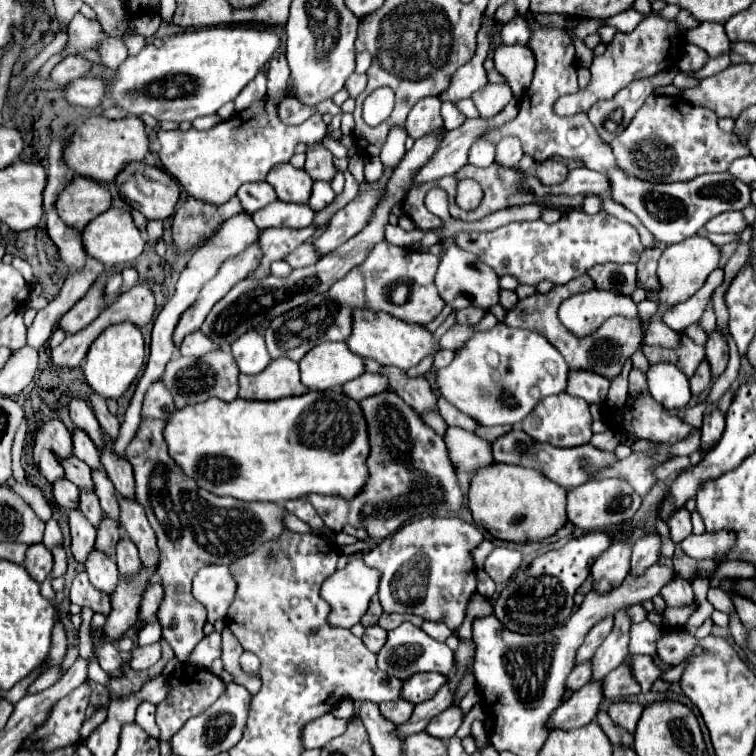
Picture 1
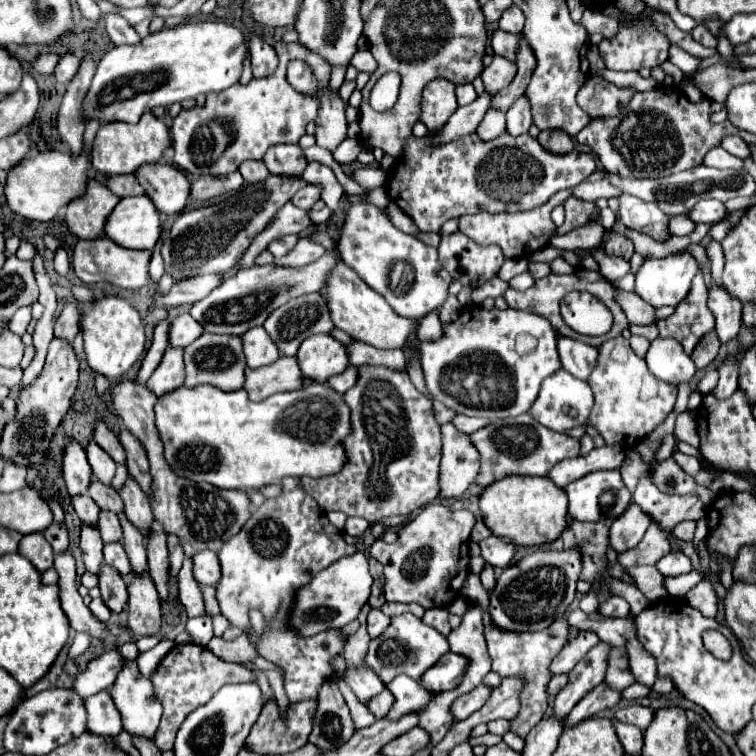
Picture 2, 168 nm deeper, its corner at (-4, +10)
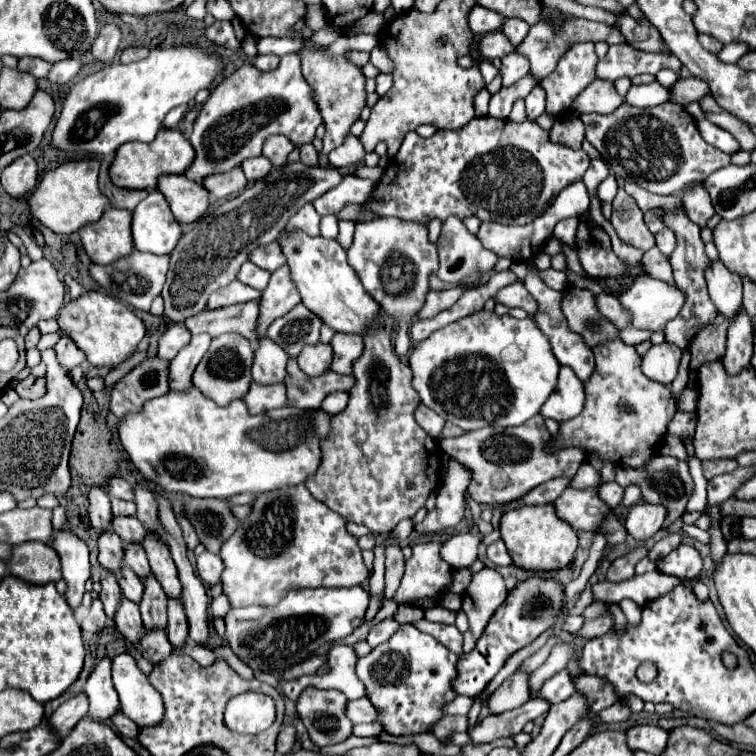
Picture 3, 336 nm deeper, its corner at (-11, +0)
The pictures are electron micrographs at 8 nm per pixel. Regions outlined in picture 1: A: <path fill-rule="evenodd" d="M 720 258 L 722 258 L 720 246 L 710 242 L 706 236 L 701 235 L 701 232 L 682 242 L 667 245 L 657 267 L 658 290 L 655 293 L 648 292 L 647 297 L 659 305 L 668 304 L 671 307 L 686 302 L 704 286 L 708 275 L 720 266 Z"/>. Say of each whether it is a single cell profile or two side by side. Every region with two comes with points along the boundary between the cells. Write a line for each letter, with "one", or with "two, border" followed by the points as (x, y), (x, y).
A: one

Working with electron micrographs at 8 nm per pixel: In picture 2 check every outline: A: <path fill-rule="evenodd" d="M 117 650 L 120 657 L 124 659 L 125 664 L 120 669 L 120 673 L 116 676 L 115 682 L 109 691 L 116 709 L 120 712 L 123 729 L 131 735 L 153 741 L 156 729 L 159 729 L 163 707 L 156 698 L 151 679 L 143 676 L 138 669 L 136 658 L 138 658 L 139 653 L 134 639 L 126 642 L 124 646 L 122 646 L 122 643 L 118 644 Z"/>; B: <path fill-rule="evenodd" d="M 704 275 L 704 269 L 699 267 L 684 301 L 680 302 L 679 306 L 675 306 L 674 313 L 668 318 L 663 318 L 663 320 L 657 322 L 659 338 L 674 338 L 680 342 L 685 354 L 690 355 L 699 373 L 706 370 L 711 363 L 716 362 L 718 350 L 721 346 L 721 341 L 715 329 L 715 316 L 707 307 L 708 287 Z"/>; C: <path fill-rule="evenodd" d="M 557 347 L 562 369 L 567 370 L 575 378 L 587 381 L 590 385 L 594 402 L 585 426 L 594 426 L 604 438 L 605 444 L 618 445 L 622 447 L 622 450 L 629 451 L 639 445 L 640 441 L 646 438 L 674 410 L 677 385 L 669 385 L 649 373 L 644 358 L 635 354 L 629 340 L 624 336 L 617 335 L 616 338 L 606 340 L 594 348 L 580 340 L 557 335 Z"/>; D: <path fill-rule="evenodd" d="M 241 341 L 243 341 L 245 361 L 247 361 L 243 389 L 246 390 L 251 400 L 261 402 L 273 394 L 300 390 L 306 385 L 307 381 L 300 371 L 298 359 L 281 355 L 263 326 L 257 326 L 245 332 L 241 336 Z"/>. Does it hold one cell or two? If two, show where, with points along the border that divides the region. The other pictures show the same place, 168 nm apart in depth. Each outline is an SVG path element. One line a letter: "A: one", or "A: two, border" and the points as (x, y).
A: one
B: two, border (714, 329), (708, 331), (695, 344), (691, 355)
C: two, border (597, 348), (595, 364), (587, 380)
D: two, border (281, 356), (267, 365), (255, 368), (247, 367)

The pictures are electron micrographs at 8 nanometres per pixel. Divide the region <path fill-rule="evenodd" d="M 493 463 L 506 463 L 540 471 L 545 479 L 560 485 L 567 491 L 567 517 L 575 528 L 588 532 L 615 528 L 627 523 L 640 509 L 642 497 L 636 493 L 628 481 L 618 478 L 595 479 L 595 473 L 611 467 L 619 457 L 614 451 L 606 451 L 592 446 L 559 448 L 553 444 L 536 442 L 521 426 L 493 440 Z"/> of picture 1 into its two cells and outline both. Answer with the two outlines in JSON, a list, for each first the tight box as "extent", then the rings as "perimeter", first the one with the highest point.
[{"extent":[492,426,619,491],"perimeter":[[[515,426],[510,432],[493,440],[492,444],[493,463],[506,463],[526,467],[540,471],[545,479],[552,480],[552,483],[570,491],[580,487],[581,484],[595,479],[595,473],[611,467],[618,462],[619,457],[614,451],[606,451],[592,446],[591,443],[582,446],[559,448],[553,444],[536,442],[528,436],[521,426]]]},{"extent":[567,478,642,532],"perimeter":[[[618,478],[593,479],[580,487],[567,491],[567,517],[575,528],[588,532],[615,528],[627,523],[640,509],[642,497],[636,493],[628,481]]]}]

